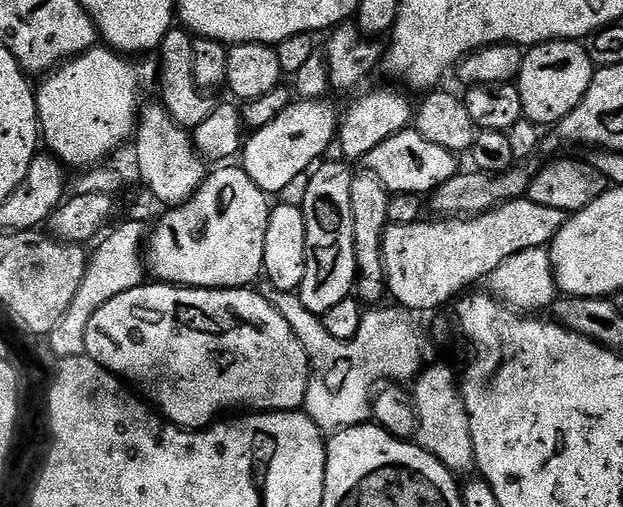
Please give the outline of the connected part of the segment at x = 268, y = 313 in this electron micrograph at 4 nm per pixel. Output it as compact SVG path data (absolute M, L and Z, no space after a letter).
M142 284L133 290L122 292L110 300L110 304L102 304L98 312L94 312L94 320L86 328L86 348L84 354L93 358L99 366L104 366L125 383L131 384L163 417L184 430L203 430L212 425L227 410L232 412L267 412L270 410L300 410L306 400L308 383L310 381L310 367L308 352L298 340L298 336L286 324L282 312L274 308L271 297L255 294L255 289L241 288L239 290L193 290L187 286L173 286L171 284Z

